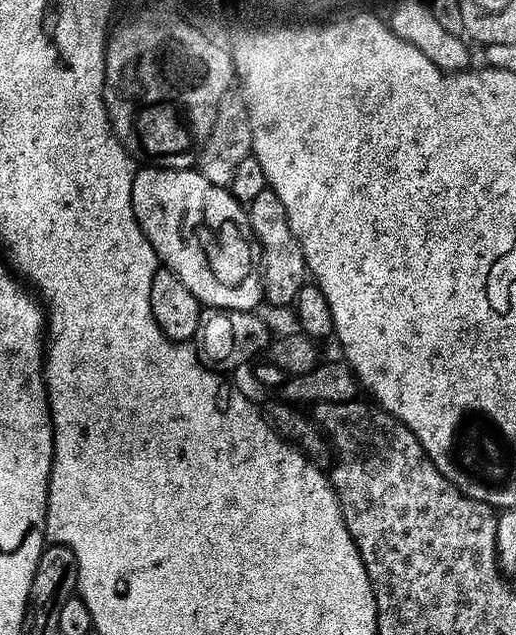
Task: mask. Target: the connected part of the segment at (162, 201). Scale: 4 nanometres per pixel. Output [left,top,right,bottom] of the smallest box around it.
[132,165,263,311]

